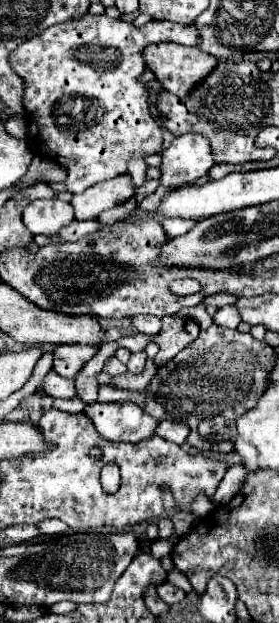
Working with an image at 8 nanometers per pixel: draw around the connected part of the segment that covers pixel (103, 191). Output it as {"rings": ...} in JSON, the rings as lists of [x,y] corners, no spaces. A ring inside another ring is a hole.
{"rings":[[[120,175],[116,179],[106,179],[88,187],[88,191],[72,195],[70,205],[74,207],[76,221],[96,219],[102,211],[112,209],[134,195],[134,181],[130,175]]]}

